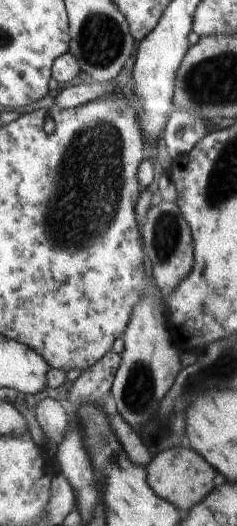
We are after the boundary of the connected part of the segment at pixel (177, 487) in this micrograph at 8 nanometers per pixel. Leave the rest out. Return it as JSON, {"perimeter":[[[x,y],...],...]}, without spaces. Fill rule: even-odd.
{"perimeter":[[[180,446],[159,451],[145,467],[146,479],[151,490],[179,510],[189,510],[213,491],[213,479],[218,474],[198,452]]]}

